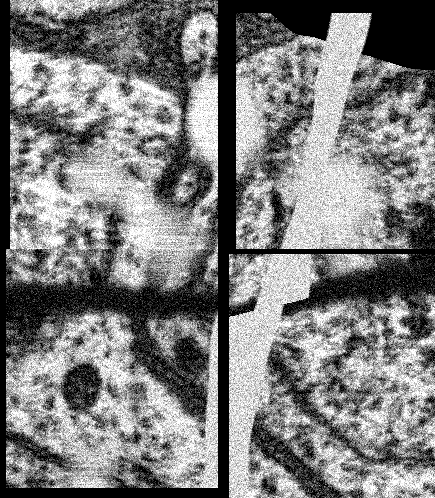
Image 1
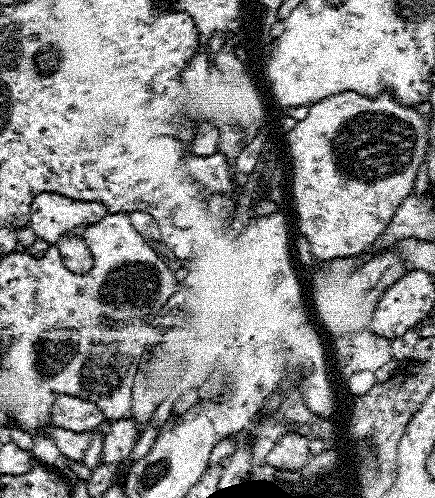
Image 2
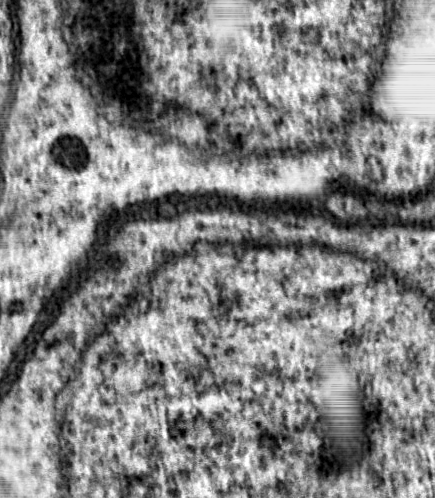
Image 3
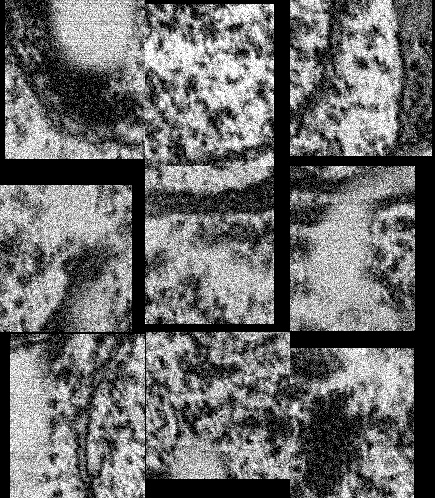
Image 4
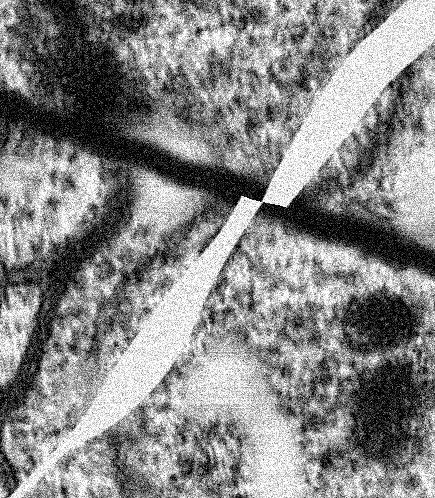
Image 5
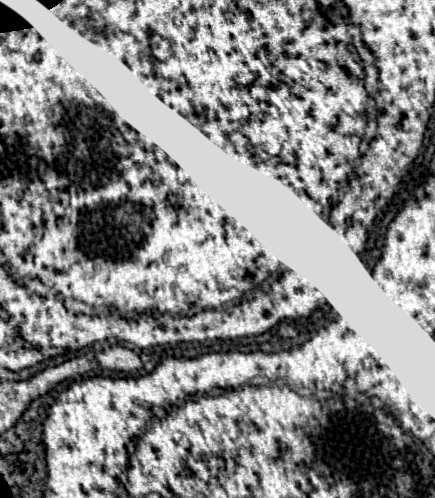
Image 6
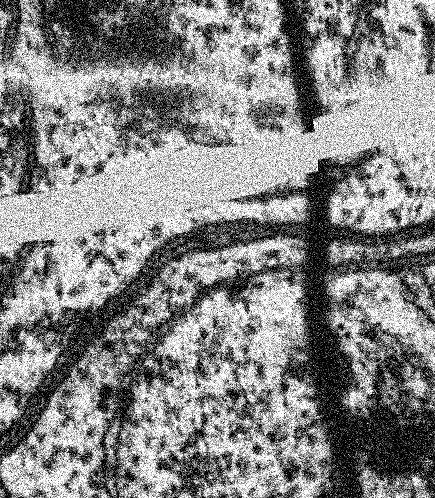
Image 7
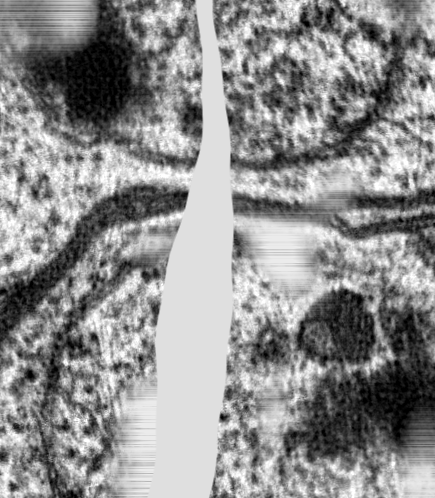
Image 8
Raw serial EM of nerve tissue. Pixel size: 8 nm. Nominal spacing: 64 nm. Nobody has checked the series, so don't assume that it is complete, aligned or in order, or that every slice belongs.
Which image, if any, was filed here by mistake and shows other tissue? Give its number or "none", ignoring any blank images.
2

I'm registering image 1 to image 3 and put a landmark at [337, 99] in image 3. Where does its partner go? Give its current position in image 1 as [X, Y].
[67, 165]

